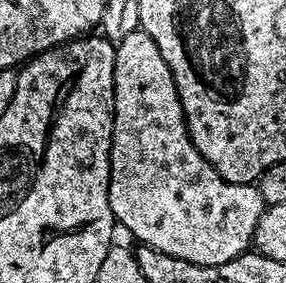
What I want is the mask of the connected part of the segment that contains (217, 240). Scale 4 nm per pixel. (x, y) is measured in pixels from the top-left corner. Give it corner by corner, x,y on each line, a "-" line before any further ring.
141,28
131,31
131,35
127,35
127,39
118,41
115,45
113,142
109,152
109,202
111,203
114,222
120,228
122,225
134,237
134,242
151,247
155,251
163,251
163,255
171,255
175,259
187,259
187,263
199,263
200,265
227,263
239,256
240,253
246,252
250,248
253,232
259,223
261,214
267,208
264,199
259,195
256,184
240,185
239,183
223,180
219,175
219,171
215,171
215,167
211,167
211,163
207,163
207,159
203,159
203,155
199,155
199,151
193,145
191,138
189,138
189,132
185,126
183,107
181,106
181,100
177,94
171,71
167,67
167,63
163,63
163,55
159,55
159,47
155,47
155,39
151,39
151,35
144,33

